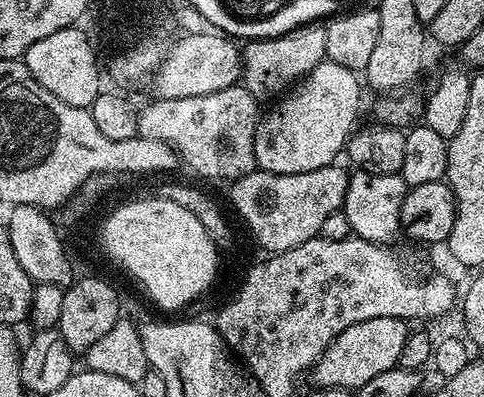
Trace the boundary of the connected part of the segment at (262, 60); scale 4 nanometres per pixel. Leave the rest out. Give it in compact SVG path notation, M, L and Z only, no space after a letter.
M326 23L303 24L292 32L285 32L274 38L255 38L241 48L242 77L241 84L249 90L256 101L270 101L286 93L296 82L309 75L327 55L325 38Z

